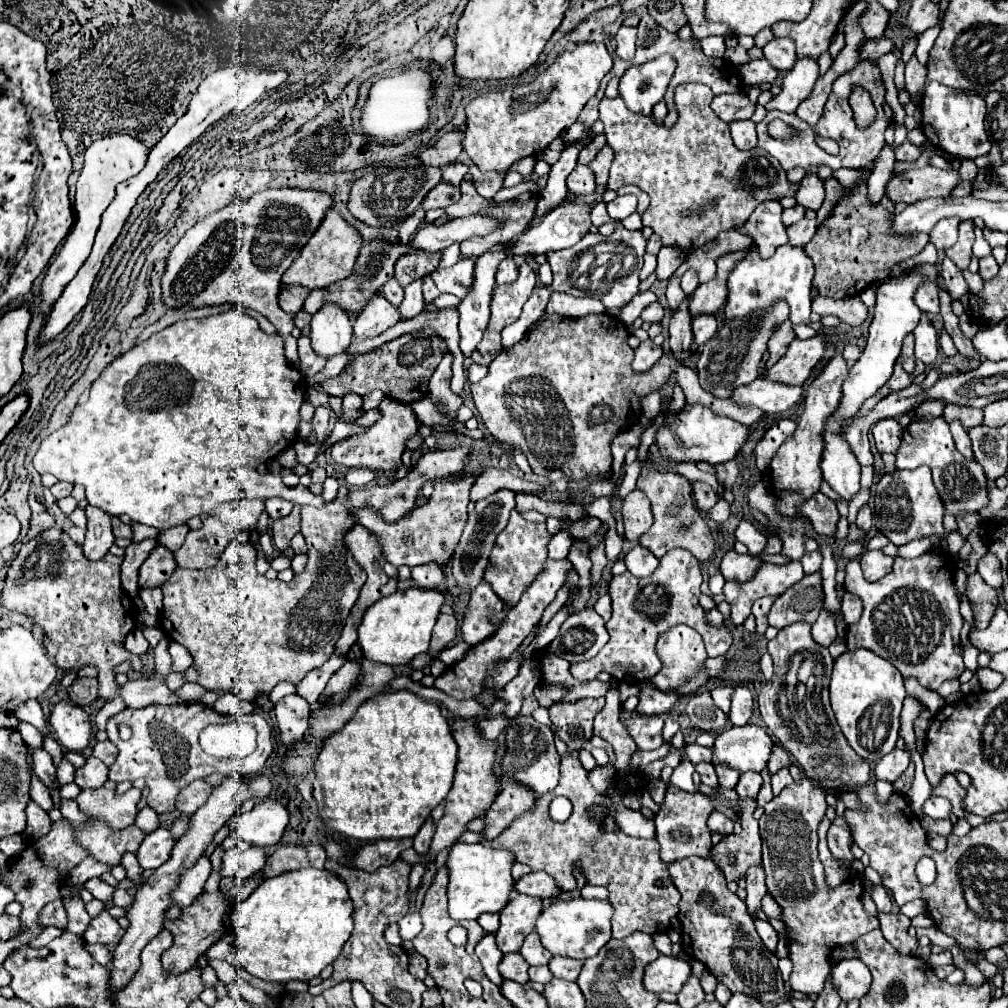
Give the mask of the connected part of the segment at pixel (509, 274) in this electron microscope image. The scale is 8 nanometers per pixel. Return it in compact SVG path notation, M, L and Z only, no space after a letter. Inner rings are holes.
M508 256L508 258L502 260L500 266L498 266L498 272L496 272L496 284L510 284L510 282L516 280L516 276L518 276L518 266L516 266L514 258Z

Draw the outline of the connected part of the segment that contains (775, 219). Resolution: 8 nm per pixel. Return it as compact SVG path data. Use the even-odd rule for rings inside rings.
M768 200L758 204L750 220L740 228L744 234L750 234L754 238L756 252L764 258L770 258L780 244L788 242L786 228L780 218L782 218L780 202Z

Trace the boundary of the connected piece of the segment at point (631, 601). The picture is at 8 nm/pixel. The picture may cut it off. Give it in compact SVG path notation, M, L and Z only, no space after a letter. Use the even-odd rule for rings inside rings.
M670 550L662 558L656 572L646 578L636 578L630 572L614 576L608 586L608 594L612 598L612 618L606 622L610 640L588 662L572 664L572 676L580 682L588 682L594 680L600 672L608 672L618 682L622 682L622 678L626 682L632 680L632 684L650 680L660 670L660 658L654 650L654 644L660 634L668 632L676 624L696 628L708 648L708 656L724 656L732 644L732 634L730 630L720 630L706 622L706 610L698 604L700 584L700 564L686 550Z

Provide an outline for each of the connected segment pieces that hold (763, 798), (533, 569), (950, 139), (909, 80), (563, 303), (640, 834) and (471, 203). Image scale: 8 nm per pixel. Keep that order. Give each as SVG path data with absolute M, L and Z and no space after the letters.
M764 770L762 772L762 778L764 778L764 784L762 784L762 788L760 788L760 794L758 794L758 806L764 806L766 802L770 802L772 800L773 793L772 790L770 790L770 774Z
M514 510L510 516L508 526L504 528L504 532L498 536L496 546L492 550L490 556L490 564L486 568L484 580L488 584L492 584L492 590L508 604L508 606L516 606L522 592L532 584L534 576L542 570L546 558L548 558L548 542L550 542L550 534L544 534L544 522L536 524L536 522L524 522L524 518Z
M928 82L922 96L922 132L940 150L958 158L978 158L990 152L990 140L984 128L984 100L980 94L956 94L954 90Z
M916 56L910 58L906 64L906 90L914 96L918 90L922 90L926 84L926 66L922 66Z
M552 292L550 302L546 306L546 314L560 316L586 316L586 314L602 314L606 308L596 298L576 298L562 292Z
M622 804L616 808L618 830L634 838L654 838L654 818L644 818L640 812L628 810Z
M462 180L462 188L460 188L460 190L462 190L462 198L460 198L456 204L452 204L452 206L446 206L446 208L444 208L444 210L446 210L446 214L448 214L450 218L468 216L468 214L478 212L480 208L496 206L496 204L494 204L494 200L486 200L486 198L478 196L478 192L474 190L472 182L468 182L468 180Z

